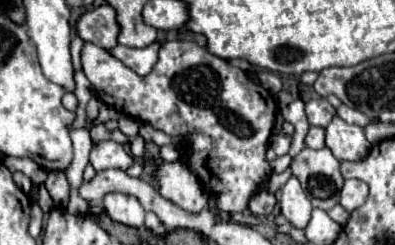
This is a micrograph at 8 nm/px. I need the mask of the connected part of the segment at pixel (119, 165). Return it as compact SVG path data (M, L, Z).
M108 139L94 143L90 151L90 163L94 165L96 171L104 171L104 169L126 171L134 163L134 157L124 149L124 145Z

